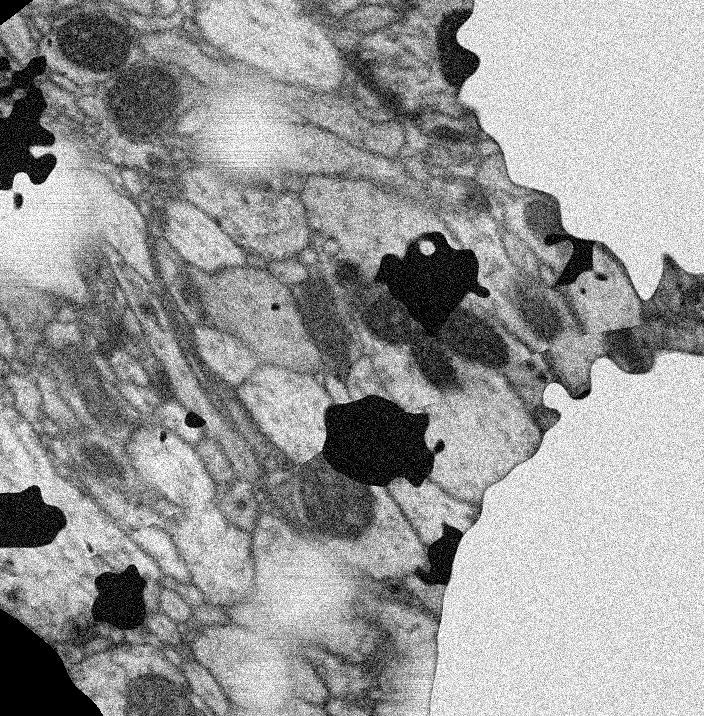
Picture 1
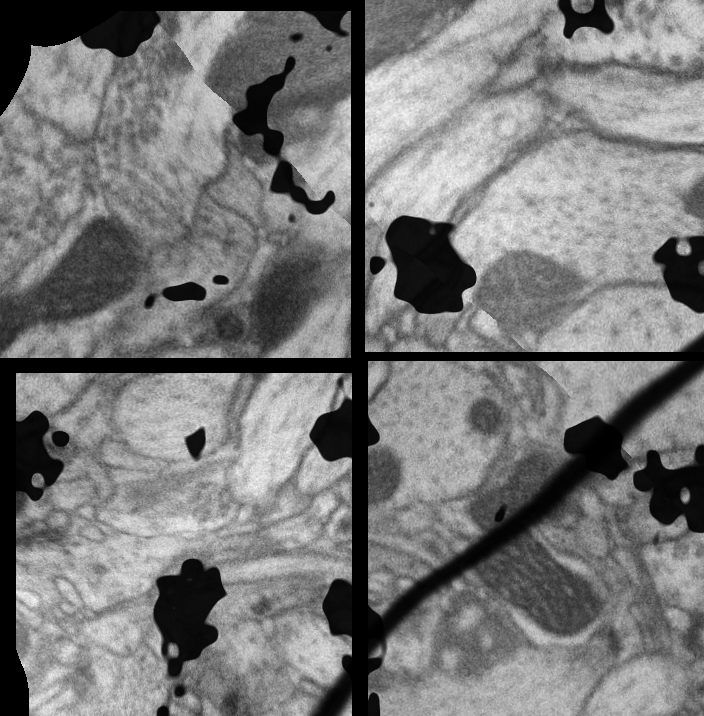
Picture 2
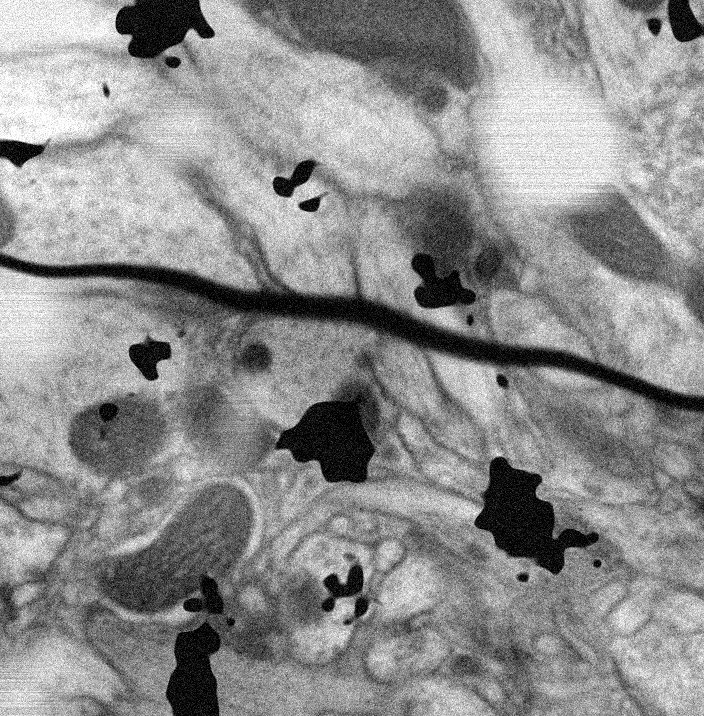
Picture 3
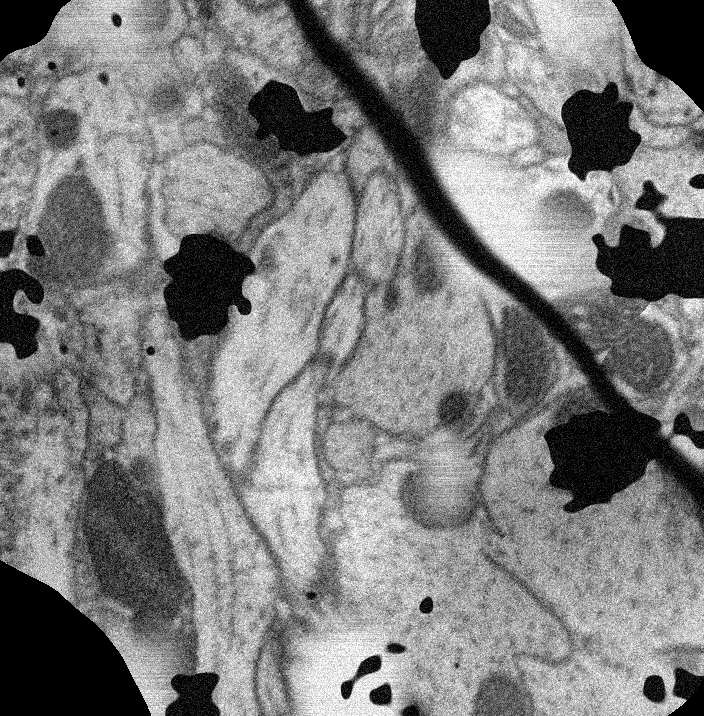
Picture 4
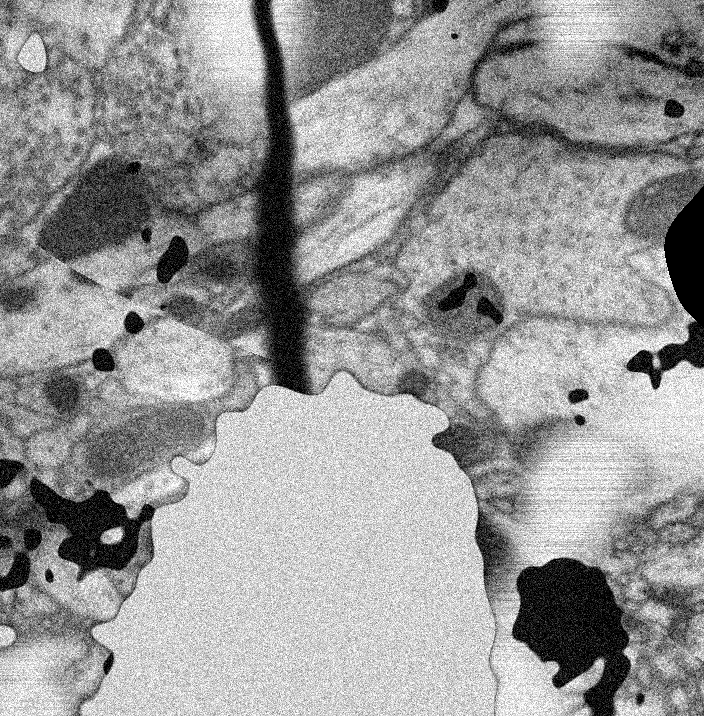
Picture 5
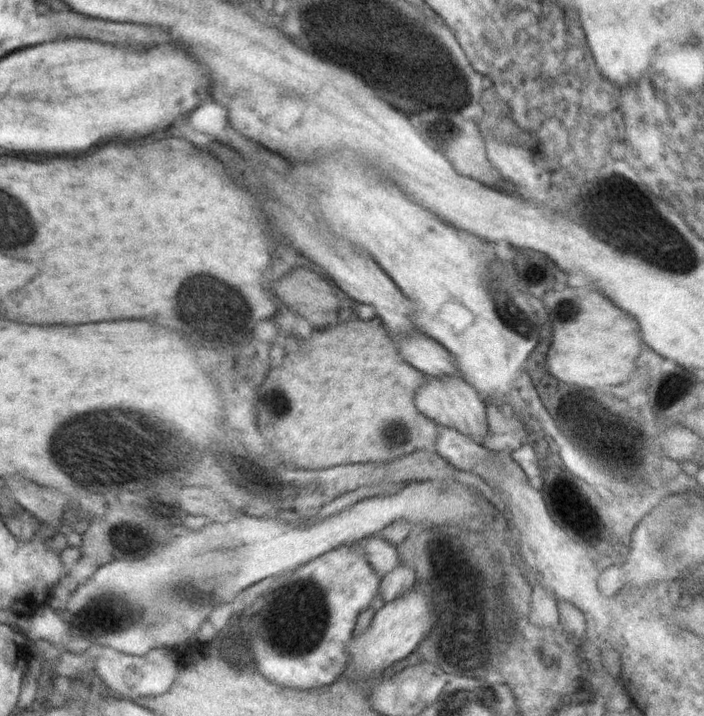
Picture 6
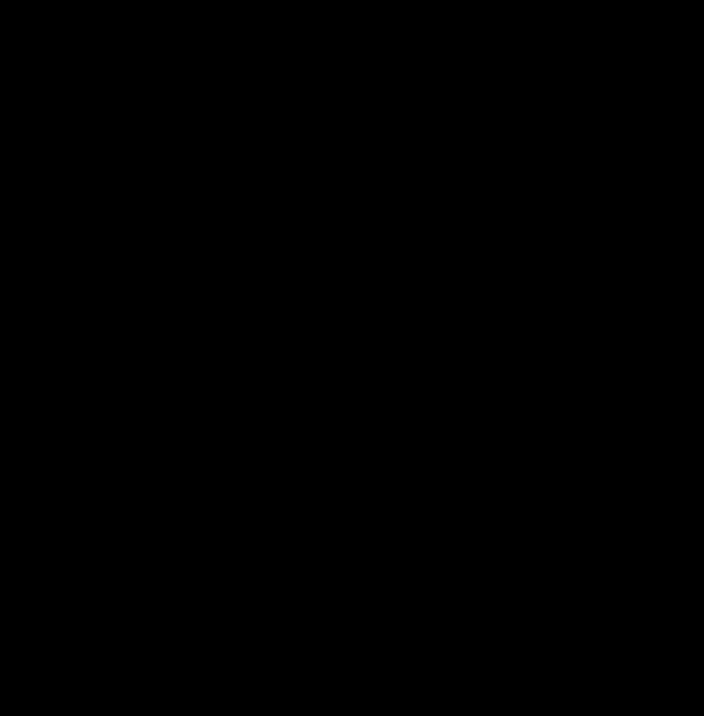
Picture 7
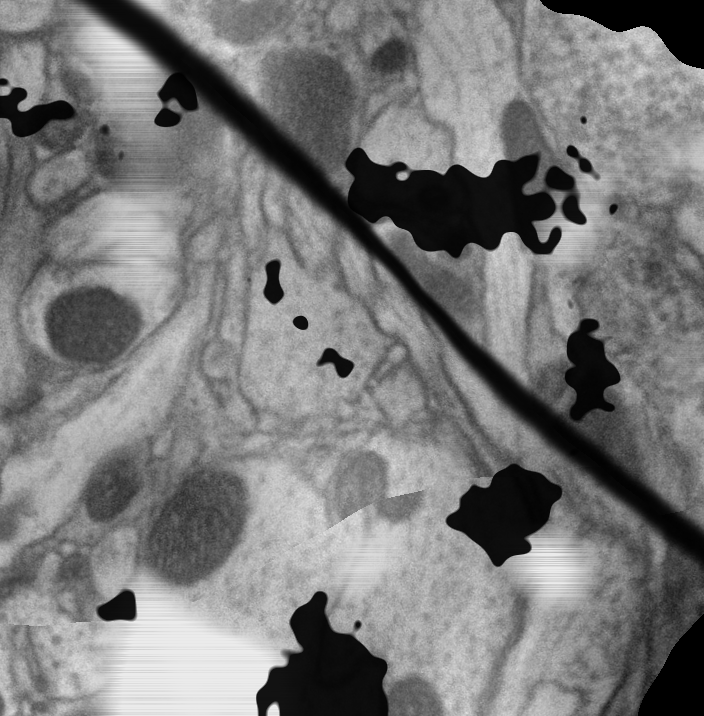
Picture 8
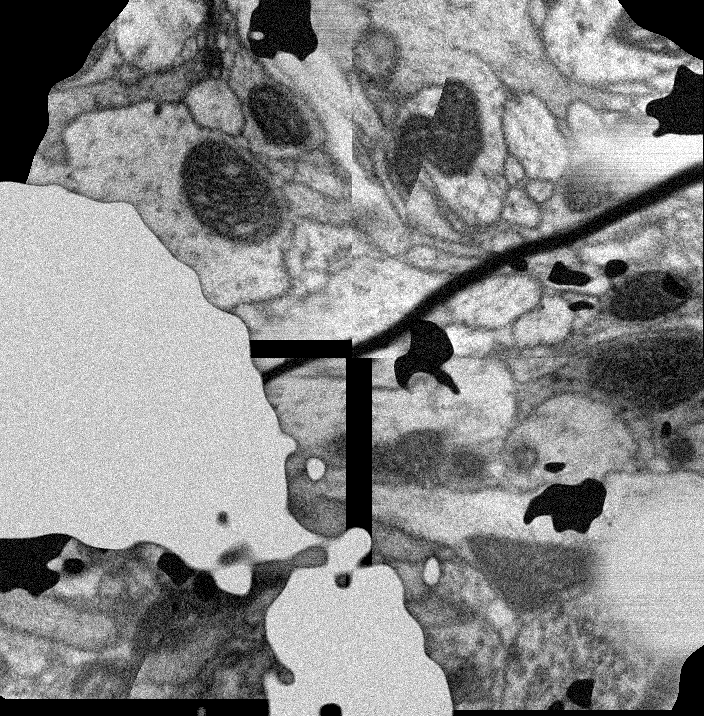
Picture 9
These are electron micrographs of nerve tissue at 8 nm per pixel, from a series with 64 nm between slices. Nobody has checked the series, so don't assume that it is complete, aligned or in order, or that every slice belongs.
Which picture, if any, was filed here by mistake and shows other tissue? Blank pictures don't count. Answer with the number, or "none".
1

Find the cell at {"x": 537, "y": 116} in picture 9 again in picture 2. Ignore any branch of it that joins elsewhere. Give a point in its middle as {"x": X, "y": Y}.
{"x": 306, "y": 641}

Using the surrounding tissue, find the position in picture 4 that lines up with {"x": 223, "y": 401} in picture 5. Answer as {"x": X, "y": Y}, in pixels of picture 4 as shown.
{"x": 274, "y": 183}

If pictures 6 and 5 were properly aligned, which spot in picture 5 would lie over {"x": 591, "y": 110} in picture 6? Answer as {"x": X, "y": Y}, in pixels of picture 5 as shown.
{"x": 129, "y": 94}

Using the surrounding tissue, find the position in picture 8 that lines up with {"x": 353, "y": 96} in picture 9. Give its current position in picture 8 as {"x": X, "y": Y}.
{"x": 54, "y": 403}

